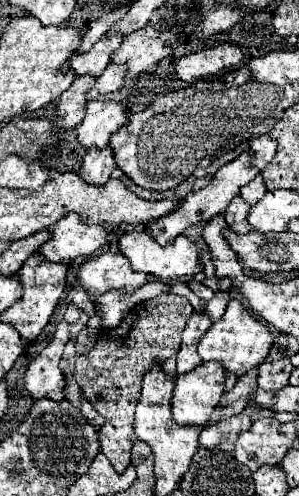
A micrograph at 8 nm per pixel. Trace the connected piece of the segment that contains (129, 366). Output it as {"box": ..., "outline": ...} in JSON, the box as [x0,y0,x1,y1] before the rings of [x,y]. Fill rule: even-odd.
{"box":[76,293,194,473],"outline":[[[162,293],[140,303],[116,329],[106,329],[88,355],[76,355],[76,381],[84,397],[106,419],[98,431],[100,445],[116,473],[124,473],[124,469],[130,465],[130,449],[136,443],[134,407],[140,397],[142,377],[156,361],[166,361],[178,353],[180,335],[192,311],[194,309],[186,297]]]}

